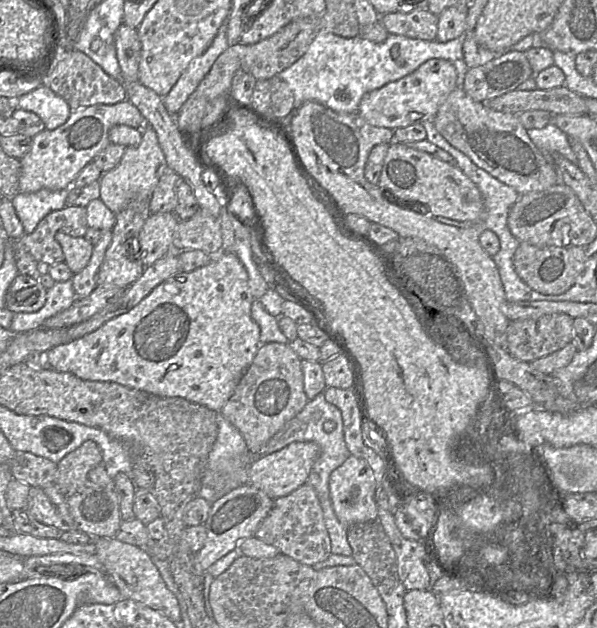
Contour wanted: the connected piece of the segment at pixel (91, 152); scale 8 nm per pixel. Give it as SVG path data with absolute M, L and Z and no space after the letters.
M127 99L115 104L95 104L72 111L65 123L54 130L44 129L32 138L30 150L19 160L19 193L69 189L80 170L110 143L110 128L127 125L143 129L144 123L141 112Z

